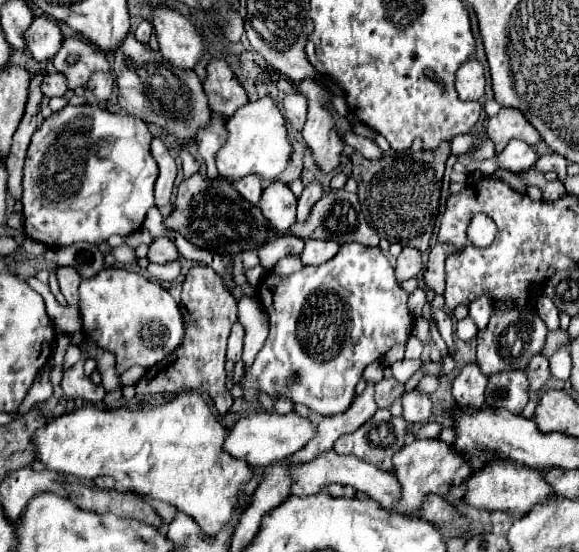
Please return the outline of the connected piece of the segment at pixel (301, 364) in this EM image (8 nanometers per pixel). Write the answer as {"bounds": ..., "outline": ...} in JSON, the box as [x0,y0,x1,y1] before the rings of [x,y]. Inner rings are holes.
{"bounds":[241,243,413,415],"outline":[[[361,243],[341,245],[339,253],[325,265],[303,267],[285,279],[267,275],[259,289],[271,327],[263,349],[241,379],[245,401],[257,401],[255,393],[265,391],[271,397],[283,395],[293,403],[301,403],[319,415],[343,413],[353,403],[355,385],[359,383],[363,369],[383,357],[395,343],[407,343],[413,329],[413,315],[407,307],[411,293],[399,287],[393,267],[379,247],[367,247]],[[295,373],[299,379],[291,381],[291,375]]]}

